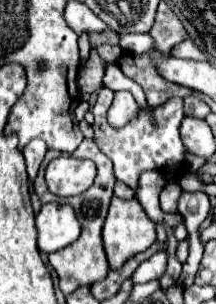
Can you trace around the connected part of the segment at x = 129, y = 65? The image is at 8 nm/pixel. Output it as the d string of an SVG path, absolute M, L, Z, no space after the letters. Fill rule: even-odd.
M123 55L119 60L119 67L127 77L131 77L135 83L139 83L143 87L149 105L165 103L169 97L195 95L195 91L191 91L187 87L175 85L175 83L165 83L161 79L161 75L155 71L149 57L145 57L145 55L143 57Z

